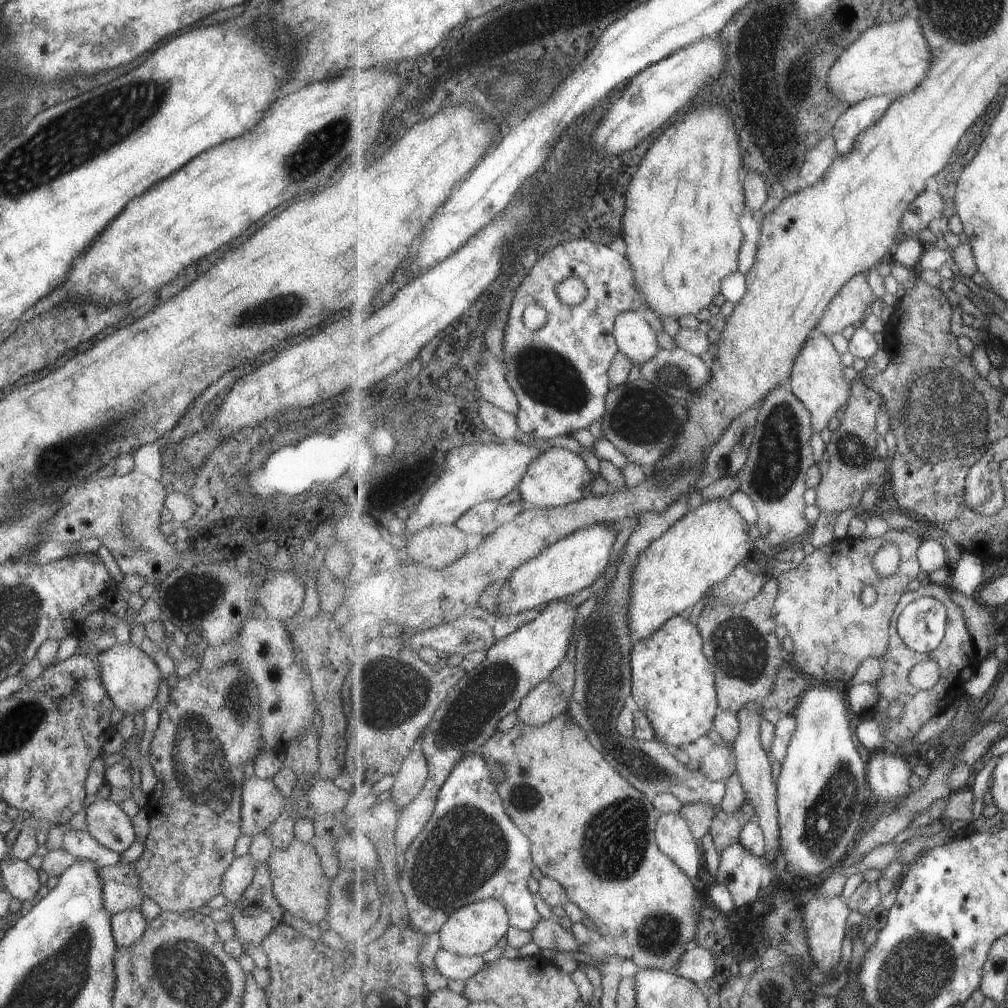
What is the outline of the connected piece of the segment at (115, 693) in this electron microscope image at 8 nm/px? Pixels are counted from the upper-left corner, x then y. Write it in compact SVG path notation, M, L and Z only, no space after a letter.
M115 643L110 648L96 654L101 682L116 708L127 714L143 712L157 694L157 686L163 677L155 661L137 645Z

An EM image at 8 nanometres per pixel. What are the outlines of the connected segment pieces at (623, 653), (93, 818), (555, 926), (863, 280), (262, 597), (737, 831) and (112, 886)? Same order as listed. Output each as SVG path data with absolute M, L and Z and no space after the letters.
M681 496L669 510L661 514L653 510L645 511L637 517L638 524L622 548L615 578L612 578L611 586L605 590L603 598L594 606L593 612L578 635L575 661L577 677L568 712L570 717L581 724L593 746L604 754L605 759L617 772L649 799L654 800L665 792L677 796L683 804L703 802L717 807L724 800L729 778L721 781L709 780L707 774L701 772L695 763L681 764L674 754L661 746L659 741L643 742L635 738L625 738L615 727L627 696L632 695L634 644L633 634L629 630L629 606L631 606L631 582L633 582L635 564L639 562L639 556L653 544L653 540L661 538L675 522L679 522L689 512L689 498Z
M89 799L85 808L85 831L103 848L118 855L134 840L133 827L118 804L109 799Z
M555 918L542 919L533 930L535 945L543 950L575 951L577 940L573 932L565 930Z
M868 272L854 276L832 300L829 312L823 316L821 324L815 328L812 337L825 335L831 337L847 326L858 326L869 314L870 306L878 298L868 281Z
M279 571L265 578L256 599L264 610L264 616L278 621L295 617L304 597L304 588L299 576L292 571Z
M748 803L741 806L735 814L729 814L723 810L717 813L712 828L709 830L717 852L740 842L741 832L755 816L756 809Z
M105 882L101 888L103 896L103 908L110 917L115 916L121 910L139 910L143 902L143 894L140 887L134 884L119 884L117 882Z

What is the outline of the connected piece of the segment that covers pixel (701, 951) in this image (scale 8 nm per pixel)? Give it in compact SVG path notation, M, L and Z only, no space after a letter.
M696 946L693 950L685 952L681 964L673 971L677 976L699 984L706 983L715 974L714 953L706 946Z

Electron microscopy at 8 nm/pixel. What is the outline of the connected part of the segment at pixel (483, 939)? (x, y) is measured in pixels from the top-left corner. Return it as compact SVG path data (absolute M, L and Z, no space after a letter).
M493 898L469 904L461 908L441 930L439 936L442 942L442 949L457 956L479 956L485 954L491 948L497 947L501 938L508 936L511 928L507 906L501 900Z

